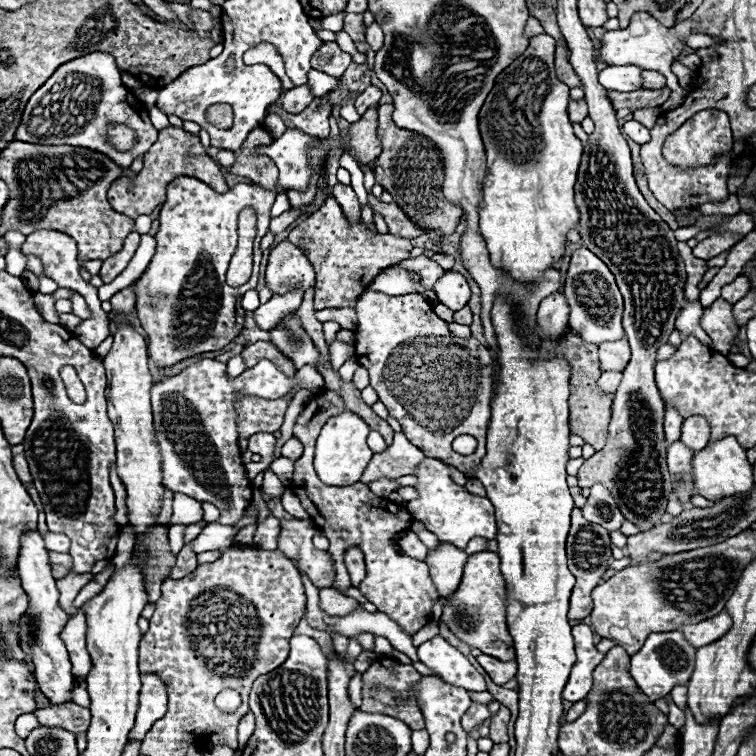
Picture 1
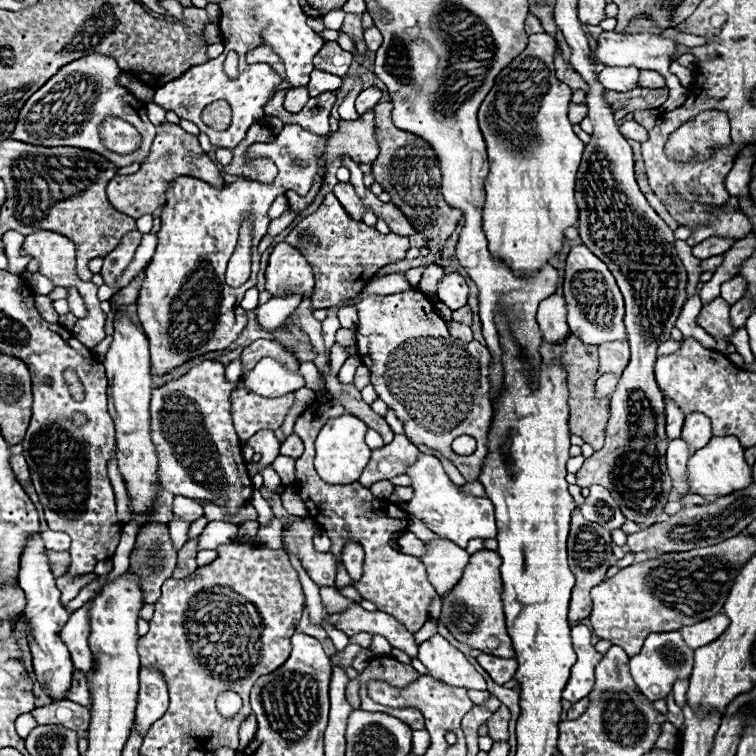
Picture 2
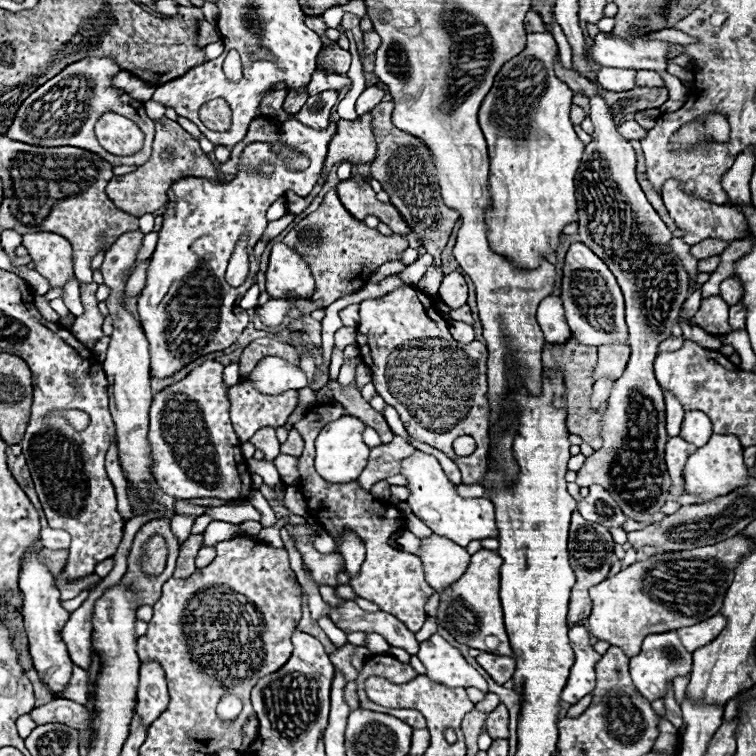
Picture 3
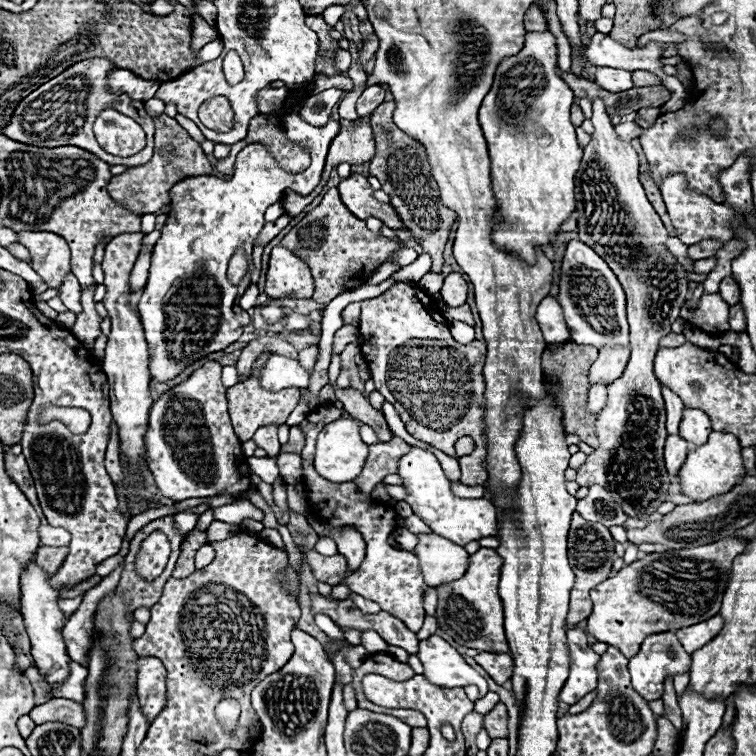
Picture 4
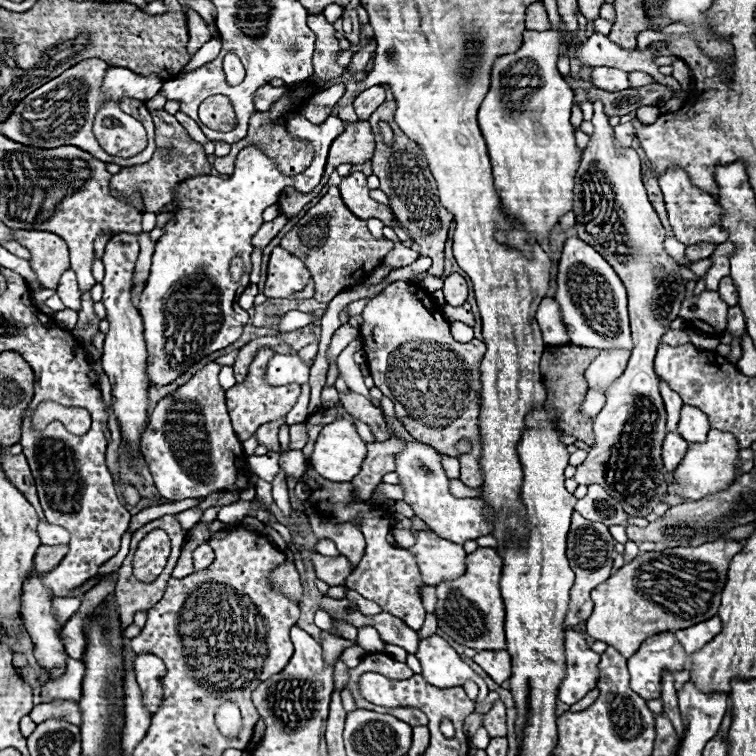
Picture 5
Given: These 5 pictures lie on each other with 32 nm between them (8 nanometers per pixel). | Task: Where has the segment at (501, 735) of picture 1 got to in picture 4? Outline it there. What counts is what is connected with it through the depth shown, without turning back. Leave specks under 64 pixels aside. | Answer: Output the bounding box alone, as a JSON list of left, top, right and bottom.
[484,702,508,738]

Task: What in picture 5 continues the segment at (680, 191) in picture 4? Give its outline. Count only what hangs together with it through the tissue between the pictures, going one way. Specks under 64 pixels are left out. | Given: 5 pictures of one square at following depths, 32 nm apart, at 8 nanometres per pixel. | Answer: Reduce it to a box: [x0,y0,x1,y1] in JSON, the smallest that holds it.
[658,170,728,244]

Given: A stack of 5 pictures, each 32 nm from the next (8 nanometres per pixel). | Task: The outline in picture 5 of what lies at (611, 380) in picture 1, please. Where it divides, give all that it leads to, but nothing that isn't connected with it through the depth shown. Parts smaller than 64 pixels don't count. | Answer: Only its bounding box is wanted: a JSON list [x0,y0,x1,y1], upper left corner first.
[582,388,606,416]

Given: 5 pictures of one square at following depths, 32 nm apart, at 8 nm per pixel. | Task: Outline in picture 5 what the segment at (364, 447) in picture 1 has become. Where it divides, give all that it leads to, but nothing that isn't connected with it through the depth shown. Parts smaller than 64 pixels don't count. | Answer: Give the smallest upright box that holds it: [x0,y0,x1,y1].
[312,418,366,482]

